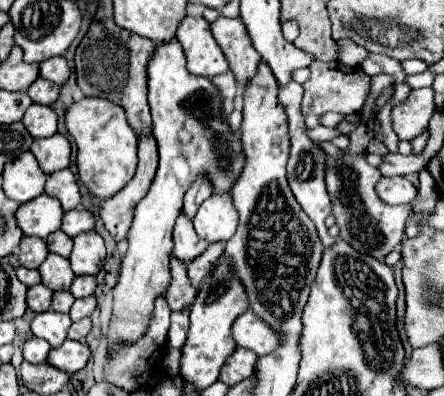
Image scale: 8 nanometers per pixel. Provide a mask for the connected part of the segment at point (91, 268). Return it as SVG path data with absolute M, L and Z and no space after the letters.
M87 231L77 235L69 257L71 269L75 275L97 275L101 269L101 261L105 257L105 243L99 233Z

